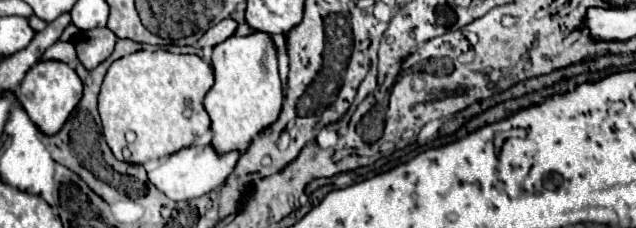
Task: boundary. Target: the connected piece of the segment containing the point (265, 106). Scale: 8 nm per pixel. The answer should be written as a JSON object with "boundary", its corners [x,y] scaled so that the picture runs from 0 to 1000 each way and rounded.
{"boundary":[[[415,140],[393,158],[362,158],[333,228],[336,377],[321,430],[321,474],[333,526],[333,640],[343,675],[365,658],[387,667],[396,605],[431,544],[443,474],[443,360],[437,333],[434,202]]]}

